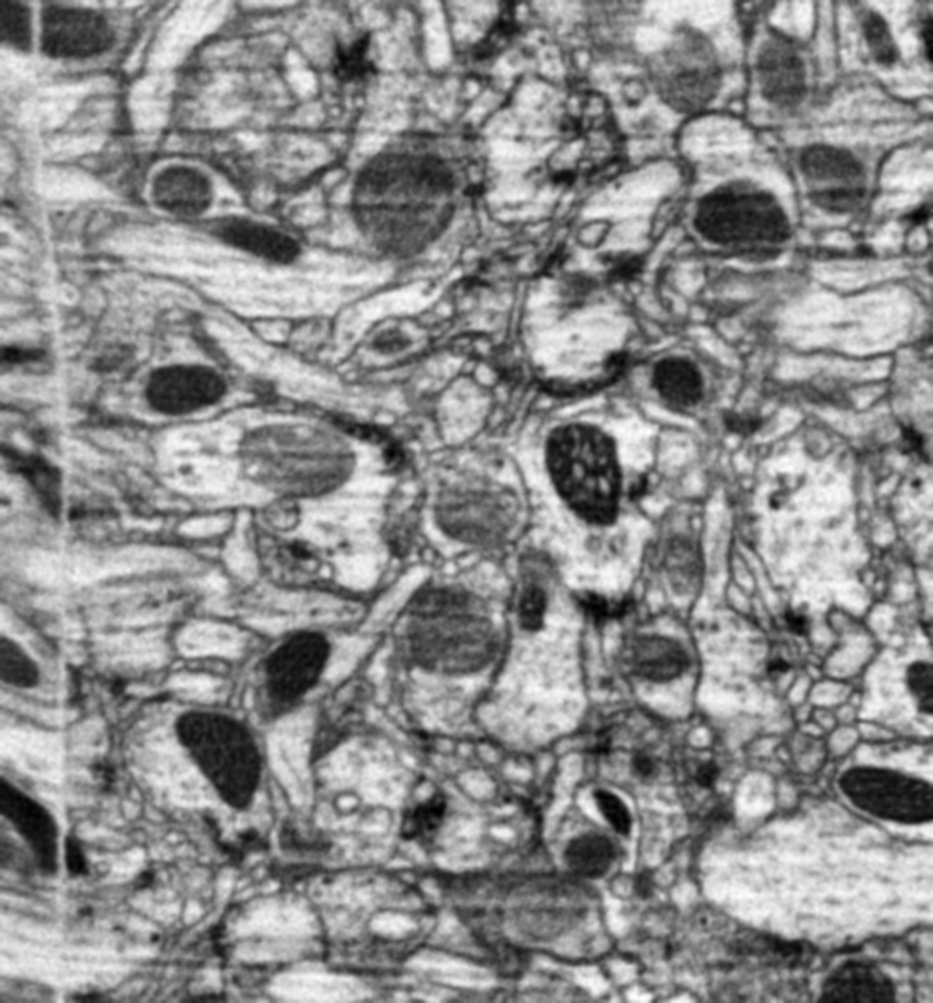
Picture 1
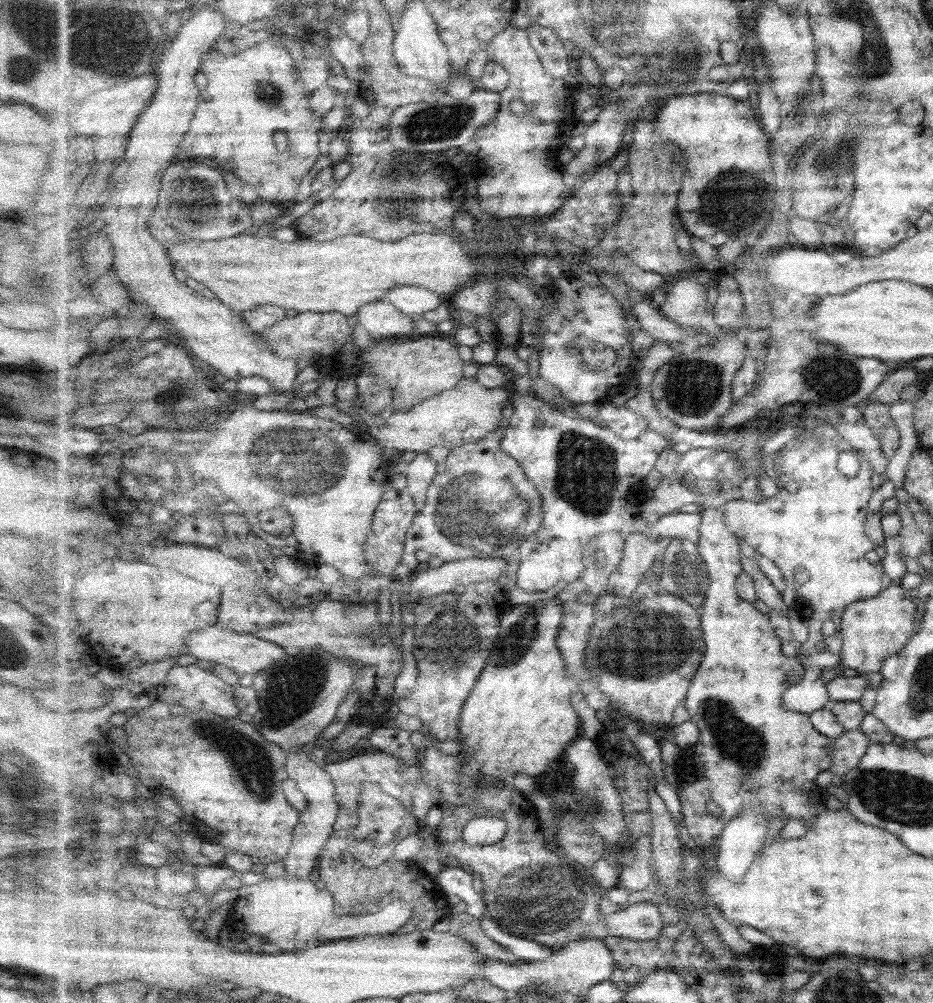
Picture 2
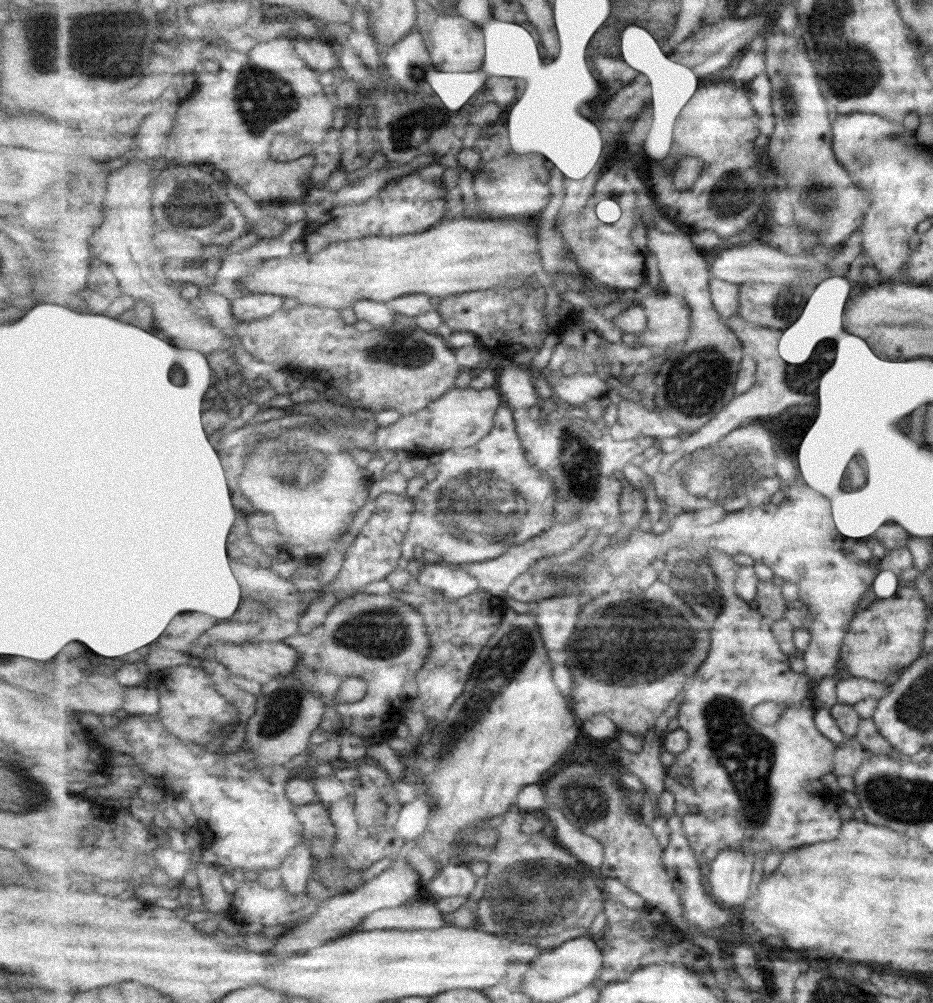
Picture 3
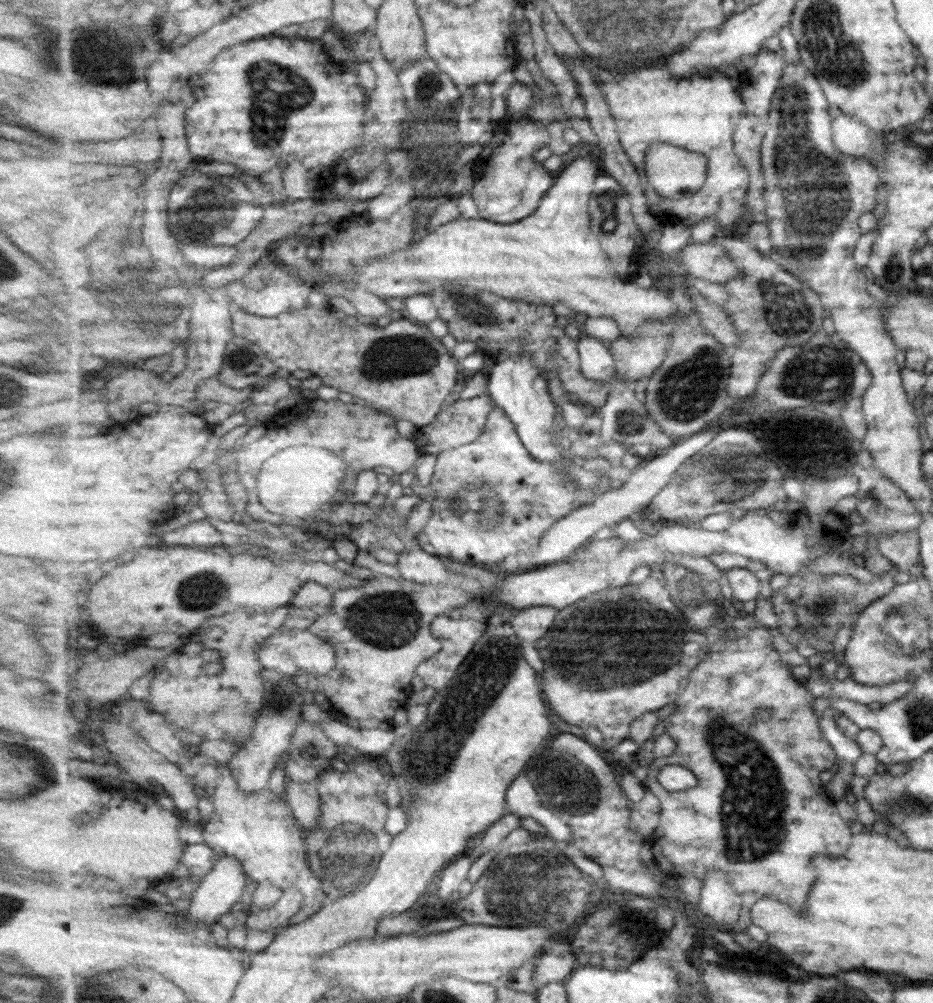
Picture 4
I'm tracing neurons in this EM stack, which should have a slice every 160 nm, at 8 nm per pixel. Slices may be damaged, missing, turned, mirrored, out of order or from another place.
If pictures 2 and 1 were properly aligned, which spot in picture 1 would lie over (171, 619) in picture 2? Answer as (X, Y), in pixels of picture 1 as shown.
(170, 623)

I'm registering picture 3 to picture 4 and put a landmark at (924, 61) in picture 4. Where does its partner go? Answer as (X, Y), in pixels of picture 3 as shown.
(925, 62)

